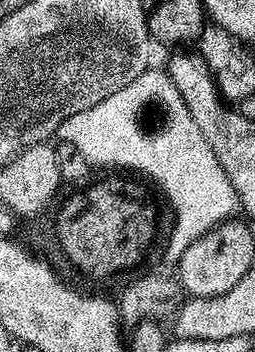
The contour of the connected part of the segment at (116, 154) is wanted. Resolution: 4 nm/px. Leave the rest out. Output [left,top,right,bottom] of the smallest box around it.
[58,67,239,263]

